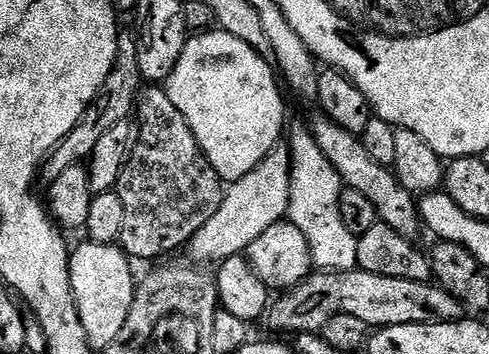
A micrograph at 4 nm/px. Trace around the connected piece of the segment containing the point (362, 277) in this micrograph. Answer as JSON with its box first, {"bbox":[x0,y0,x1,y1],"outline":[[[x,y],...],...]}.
{"bbox":[264,269,466,334],"outline":[[[363,269],[334,270],[332,272],[313,272],[304,278],[298,286],[284,291],[280,296],[270,301],[265,312],[264,325],[269,325],[277,334],[315,334],[320,332],[323,324],[331,320],[331,316],[355,316],[363,320],[371,328],[384,328],[387,326],[402,326],[403,324],[423,324],[424,322],[459,322],[466,317],[466,307],[461,305],[455,296],[448,294],[442,286],[432,281],[416,282],[415,280],[399,280],[395,276],[375,276],[375,272]]]}

